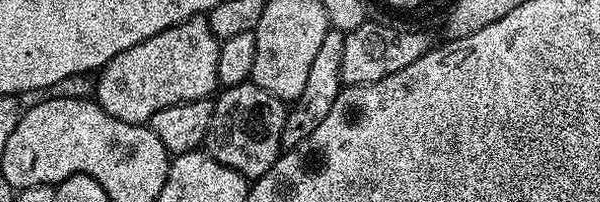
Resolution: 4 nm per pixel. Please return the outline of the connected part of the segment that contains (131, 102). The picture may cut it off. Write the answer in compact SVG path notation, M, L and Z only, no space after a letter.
M201 16L189 17L184 23L168 27L147 41L136 43L136 47L128 47L128 51L120 51L120 55L103 65L96 77L96 100L104 111L108 111L108 115L124 123L146 125L150 117L156 115L156 111L164 111L164 107L209 98L219 88L216 71L219 44L218 38L212 35L209 20Z

